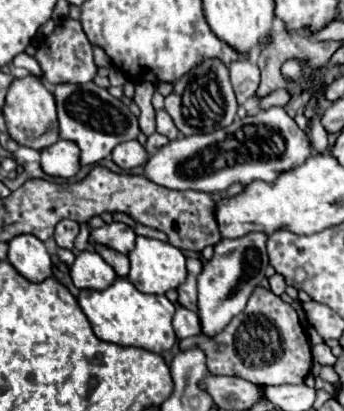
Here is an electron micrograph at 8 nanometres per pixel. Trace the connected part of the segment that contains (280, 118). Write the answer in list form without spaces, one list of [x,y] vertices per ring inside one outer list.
[[[279,106],[261,110],[255,116],[235,118],[231,126],[215,130],[213,134],[181,136],[145,164],[145,176],[159,186],[171,190],[199,190],[199,192],[225,192],[231,184],[263,180],[273,182],[281,172],[301,166],[313,154],[313,144],[305,130],[297,128],[293,118]]]

